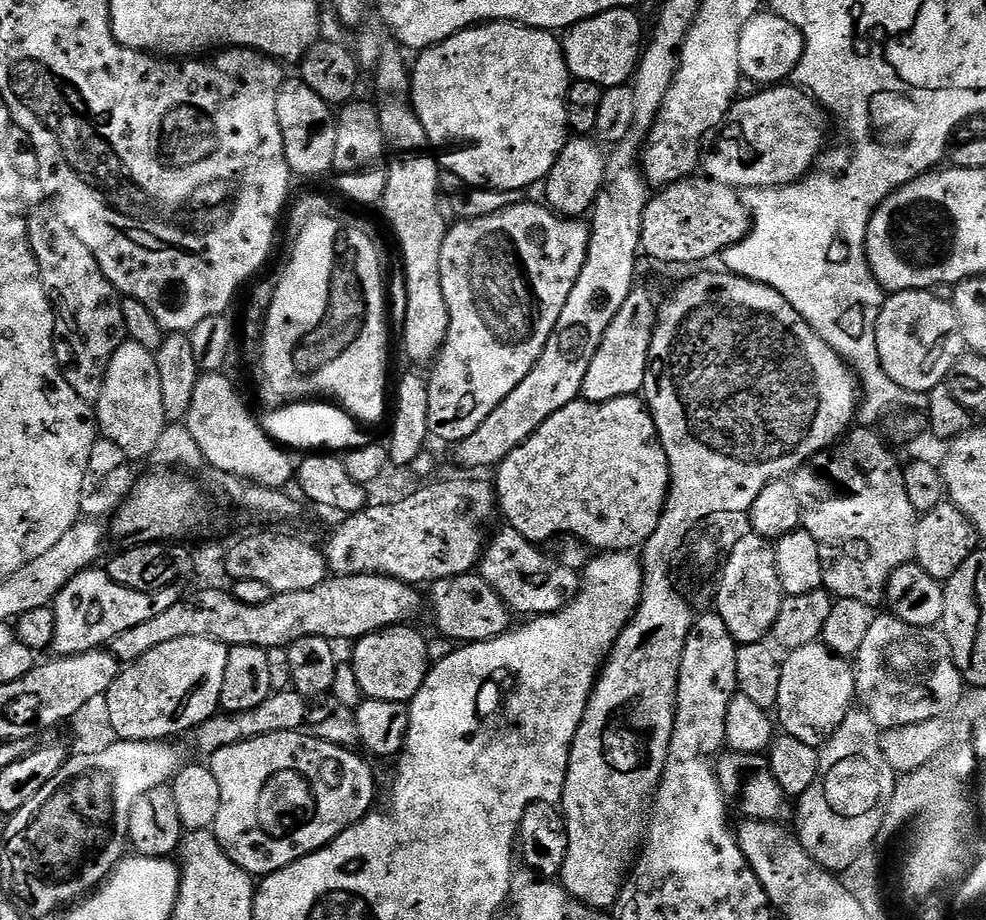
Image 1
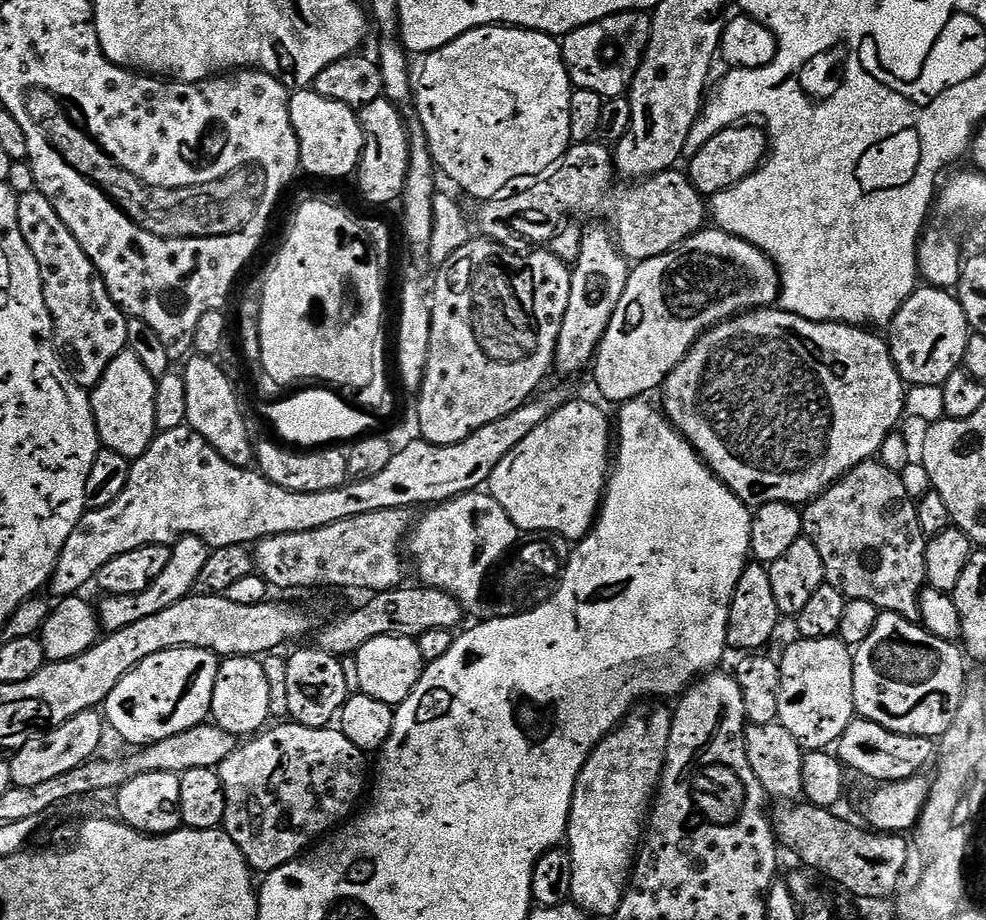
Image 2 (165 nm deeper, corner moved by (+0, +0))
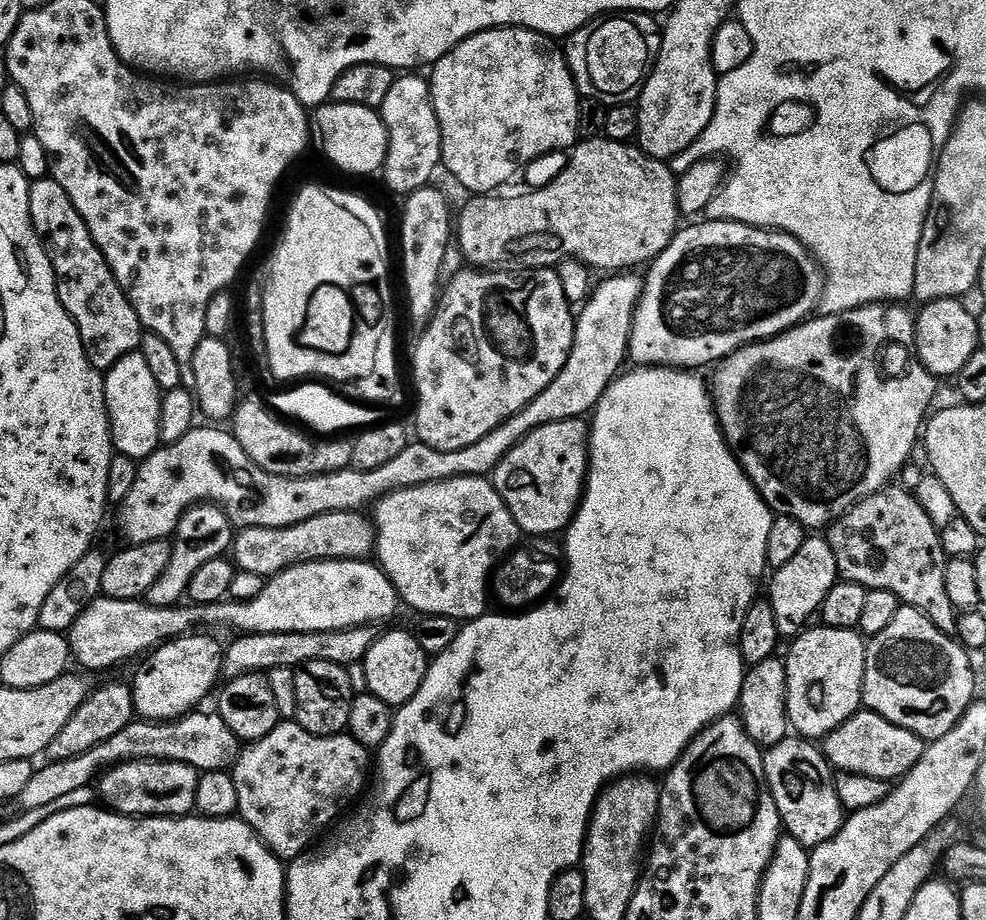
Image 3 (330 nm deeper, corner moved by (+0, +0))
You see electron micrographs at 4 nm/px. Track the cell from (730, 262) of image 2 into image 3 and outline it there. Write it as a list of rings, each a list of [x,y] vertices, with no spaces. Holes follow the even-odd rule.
[[[710,220],[692,222],[689,228],[681,227],[676,237],[666,246],[666,250],[655,260],[651,261],[647,269],[648,276],[644,283],[644,293],[640,296],[640,303],[636,307],[636,316],[632,320],[632,337],[628,343],[631,359],[640,366],[663,366],[681,370],[700,370],[703,364],[715,365],[717,362],[733,356],[740,348],[748,344],[759,344],[761,340],[770,340],[773,336],[780,336],[789,332],[798,324],[803,324],[819,309],[820,299],[824,297],[826,276],[815,256],[808,247],[788,232],[778,232],[767,228],[756,228],[752,224],[739,224],[733,220]]]

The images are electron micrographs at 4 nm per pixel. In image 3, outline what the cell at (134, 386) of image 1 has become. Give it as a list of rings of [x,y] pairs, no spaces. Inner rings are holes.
[[[137,350],[129,356],[124,356],[114,367],[107,369],[104,376],[104,393],[108,407],[108,421],[112,427],[112,446],[119,455],[129,456],[131,460],[143,462],[147,456],[153,456],[160,443],[160,402],[162,393],[158,382],[154,382],[146,358]]]

